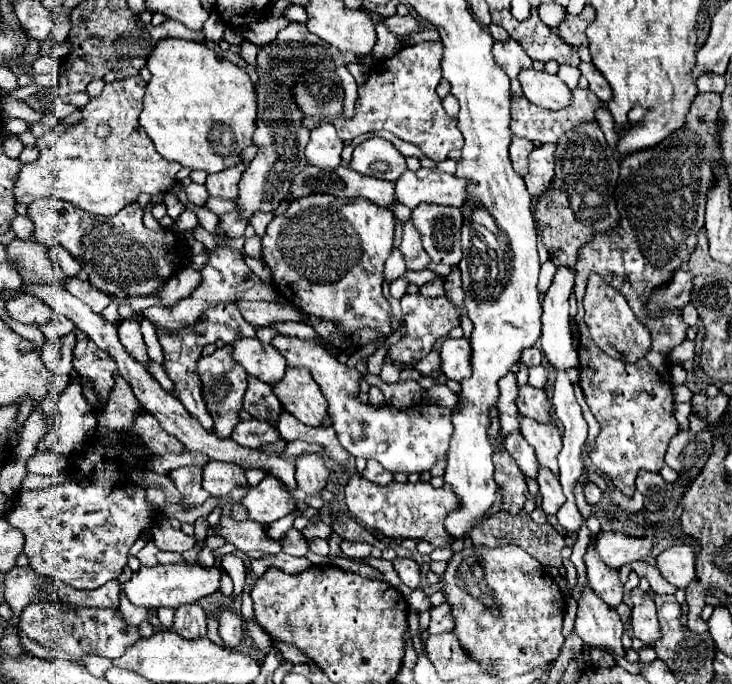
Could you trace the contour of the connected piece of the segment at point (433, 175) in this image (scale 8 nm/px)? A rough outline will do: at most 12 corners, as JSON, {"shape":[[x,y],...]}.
{"shape":[[439,168],[405,170],[395,200],[461,206],[467,184]]}

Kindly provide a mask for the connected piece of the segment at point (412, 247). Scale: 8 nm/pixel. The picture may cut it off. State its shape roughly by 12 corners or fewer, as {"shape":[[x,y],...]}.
{"shape":[[411,220],[403,224],[403,254],[407,270],[427,268],[431,258],[419,244]]}

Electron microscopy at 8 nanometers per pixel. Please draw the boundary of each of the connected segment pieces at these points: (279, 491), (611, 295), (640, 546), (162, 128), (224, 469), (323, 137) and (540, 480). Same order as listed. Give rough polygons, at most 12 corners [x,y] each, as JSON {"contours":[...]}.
{"contours":[[[277,476],[249,488],[241,504],[269,526],[297,504]],[[599,274],[585,324],[609,356],[635,362],[651,346],[627,300]],[[599,532],[595,548],[611,568],[645,560],[649,538]],[[159,40],[139,124],[209,174],[251,146],[255,88],[205,44]],[[211,460],[203,468],[203,488],[227,496],[247,478],[235,462]],[[331,122],[311,130],[309,164],[337,168],[343,142]],[[539,466],[543,512],[557,512],[565,502],[559,478]]]}

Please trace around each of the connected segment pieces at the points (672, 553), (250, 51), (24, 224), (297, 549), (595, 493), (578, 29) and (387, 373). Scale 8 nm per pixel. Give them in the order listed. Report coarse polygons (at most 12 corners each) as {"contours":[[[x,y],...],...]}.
{"contours":[[[677,544],[657,556],[669,584],[687,588],[695,578],[695,550]],[[251,42],[241,44],[241,58],[256,68],[257,46]],[[17,214],[11,228],[21,240],[33,240],[31,220]],[[295,528],[281,540],[283,552],[296,557],[309,550],[305,536]],[[585,482],[583,494],[589,504],[597,504],[603,496],[601,488]],[[585,4],[579,16],[567,14],[559,38],[575,48],[587,46],[585,28],[595,8]],[[393,362],[381,370],[381,380],[387,384],[399,382],[399,370]]]}

